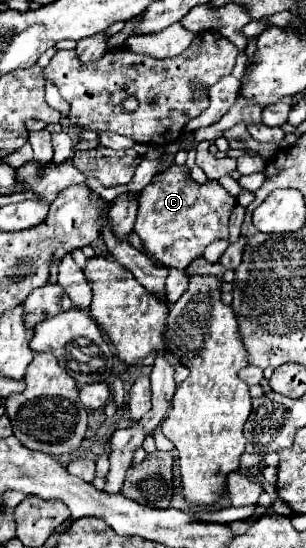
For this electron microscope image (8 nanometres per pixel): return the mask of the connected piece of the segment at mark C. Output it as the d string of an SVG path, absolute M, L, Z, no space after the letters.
M179 165L155 175L139 193L139 213L133 229L141 237L143 251L153 261L175 269L187 269L191 261L203 257L209 243L229 237L229 215L237 205L235 197L231 197L217 181L199 185L187 177L189 169Z

